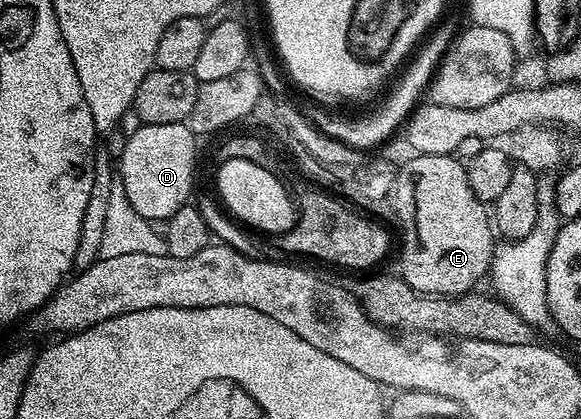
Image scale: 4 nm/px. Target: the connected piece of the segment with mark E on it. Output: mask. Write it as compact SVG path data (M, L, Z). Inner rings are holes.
M413 155L410 161L398 168L397 178L393 184L393 192L391 194L391 202L393 201L393 209L397 212L397 217L401 220L401 229L405 232L405 250L401 253L401 270L399 276L402 281L406 281L417 293L431 293L435 297L459 297L467 293L472 293L478 288L477 284L481 280L486 280L487 274L490 272L493 264L493 255L495 252L495 226L491 220L490 210L487 208L486 202L480 201L475 195L475 191L471 191L471 183L467 183L467 171L465 165L462 164L456 156L453 155Z

